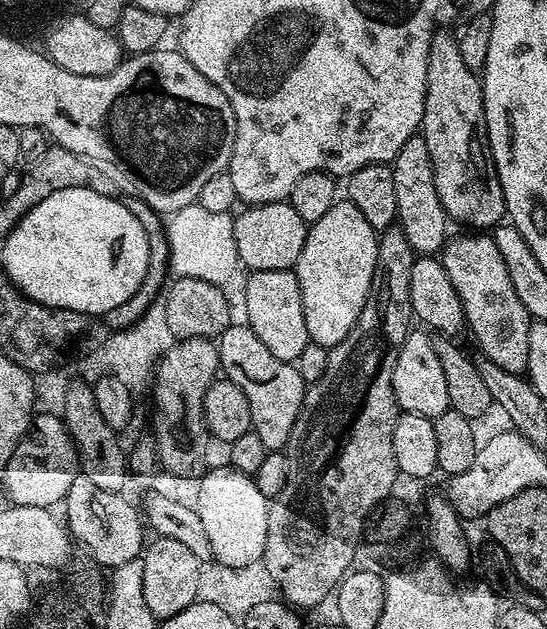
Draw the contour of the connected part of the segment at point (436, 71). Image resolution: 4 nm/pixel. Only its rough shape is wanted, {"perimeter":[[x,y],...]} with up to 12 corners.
{"perimeter":[[437,29],[422,135],[447,217],[505,221],[484,88]]}

